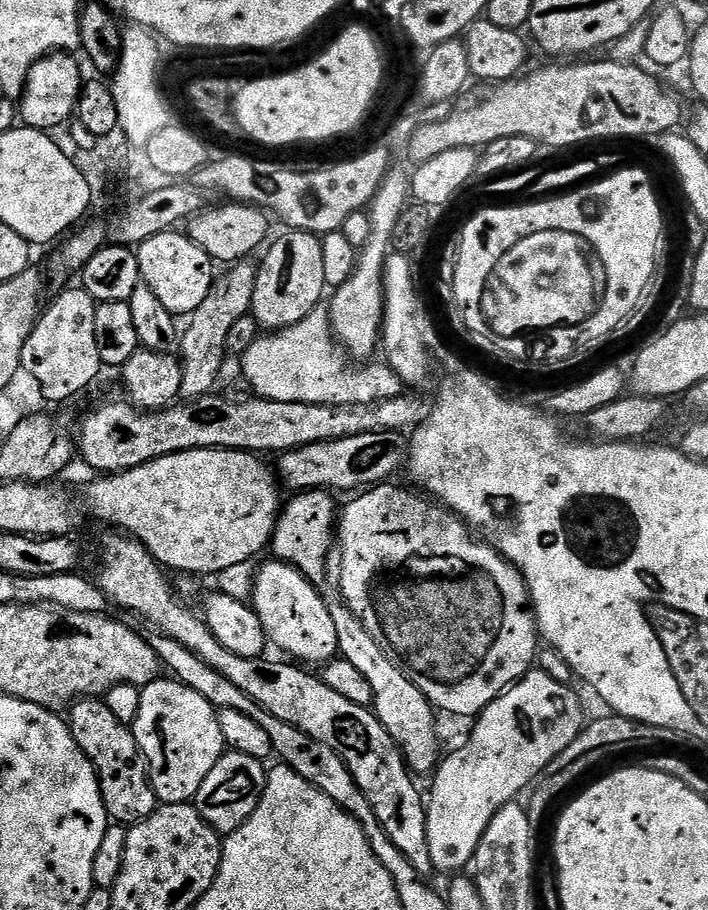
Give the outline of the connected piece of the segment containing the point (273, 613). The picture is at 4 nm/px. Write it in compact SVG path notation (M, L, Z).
M275 558L269 561L269 564L259 565L250 603L262 622L271 647L281 648L285 657L296 662L306 660L316 662L318 666L327 664L340 651L338 630L334 630L328 600L320 597L321 589L307 580L294 565Z

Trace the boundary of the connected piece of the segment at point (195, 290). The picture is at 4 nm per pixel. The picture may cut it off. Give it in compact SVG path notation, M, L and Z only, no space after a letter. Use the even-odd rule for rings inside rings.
M183 231L154 234L154 238L139 244L135 254L142 283L154 290L158 302L162 302L162 306L166 306L166 310L170 310L173 316L191 317L192 312L198 310L202 302L206 302L214 279L214 261L206 254L206 250L202 250L202 246L194 243Z

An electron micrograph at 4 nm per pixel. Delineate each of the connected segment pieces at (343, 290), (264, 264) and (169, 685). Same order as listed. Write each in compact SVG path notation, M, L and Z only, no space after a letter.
M400 166L391 167L384 176L382 186L376 191L368 207L371 228L367 244L359 251L355 272L345 284L335 289L329 299L329 320L333 335L353 356L370 356L379 345L379 334L383 325L383 271L384 262L391 249L391 236L400 214L407 207L411 197L411 173Z
M288 230L285 233L285 236L278 237L276 241L273 239L267 245L268 253L256 269L251 315L264 330L289 328L302 322L302 318L306 318L306 314L323 301L320 299L326 293L321 237L315 232Z
M157 678L150 684L143 685L138 706L138 718L131 725L136 736L136 745L148 770L148 781L160 804L186 804L195 801L206 774L220 761L226 751L222 730L218 726L217 709L213 708L202 694L194 694L190 686L179 684L175 678Z

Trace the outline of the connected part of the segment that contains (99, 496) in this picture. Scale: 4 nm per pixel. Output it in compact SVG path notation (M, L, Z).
M199 448L198 450L186 450L175 452L169 456L163 456L157 460L151 460L145 464L139 464L137 468L131 468L125 472L115 474L104 474L96 480L84 492L84 508L96 520L102 520L106 524L113 524L113 529L127 534L133 540L139 540L147 552L157 560L165 569L173 568L176 572L193 572L196 576L215 577L217 573L229 569L247 560L255 561L260 551L269 547L272 539L272 531L276 528L276 518L282 511L281 489L278 487L277 477L273 469L263 464L259 455L250 452L236 452L232 448Z

